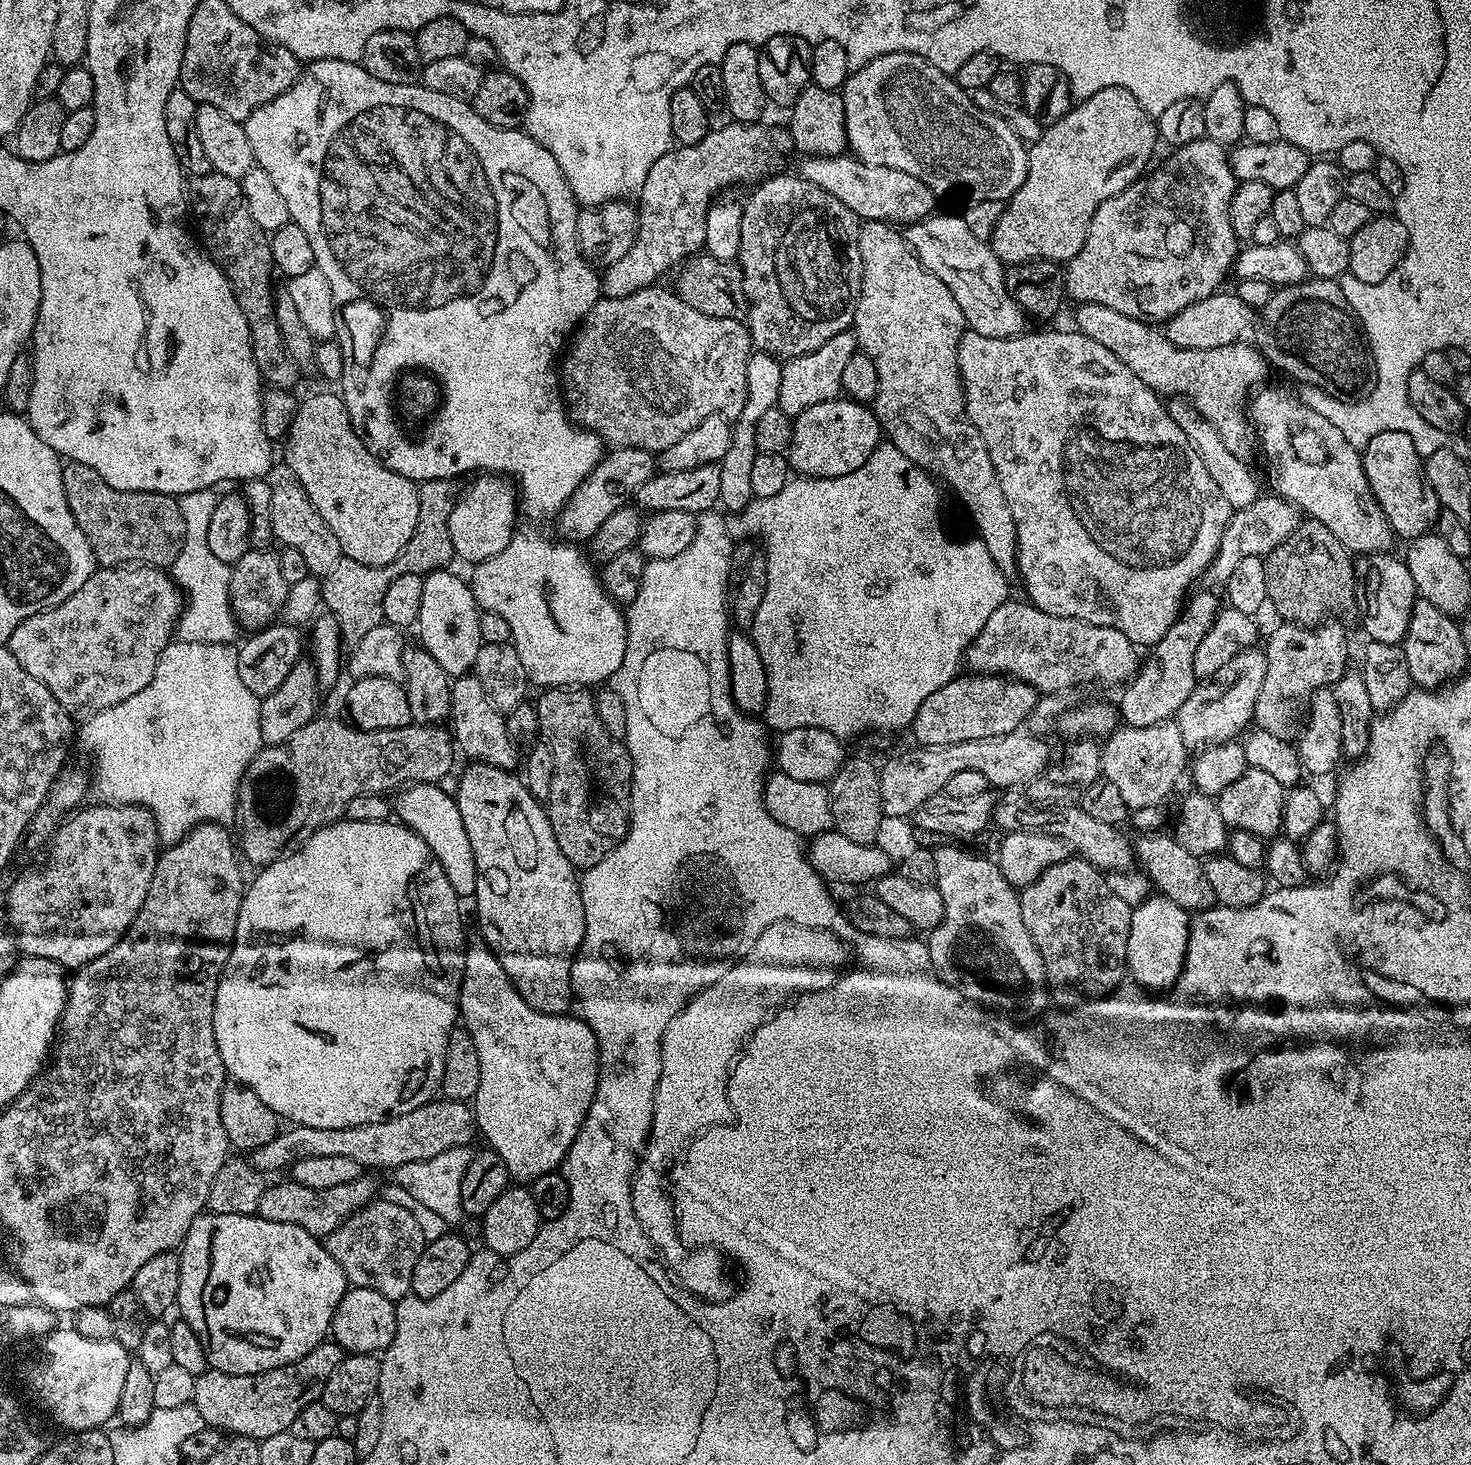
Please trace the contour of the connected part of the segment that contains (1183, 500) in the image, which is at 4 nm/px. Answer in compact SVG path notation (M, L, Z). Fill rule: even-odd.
M971 330L965 331L964 337L961 338L958 346L958 370L960 371L960 380L964 384L964 405L968 411L970 422L974 422L974 426L980 431L982 438L986 442L986 450L990 450L990 462L994 462L998 482L1002 482L1002 494L1006 494L1006 502L1010 505L1010 514L1014 514L1014 526L1018 530L1016 566L1019 579L1021 581L1024 579L1024 588L1028 591L1027 599L1030 603L1046 614L1065 616L1082 622L1090 622L1094 626L1110 626L1114 630L1122 630L1122 634L1126 634L1126 638L1130 638L1133 644L1151 646L1164 637L1166 632L1170 630L1170 626L1174 626L1174 622L1180 617L1180 609L1193 587L1191 584L1196 579L1199 581L1207 568L1212 565L1212 560L1218 554L1222 534L1225 533L1234 510L1230 506L1230 502L1226 502L1222 490L1218 490L1218 482L1214 482L1214 478L1210 478L1210 470L1206 470L1206 466L1202 466L1202 458L1194 450L1194 446L1188 441L1186 434L1178 426L1178 422L1174 422L1174 418L1170 418L1165 401L1161 399L1157 392L1150 390L1150 386L1146 386L1146 382L1142 382L1142 378L1138 378L1138 374L1134 374L1134 370L1130 370L1130 366L1126 366L1126 362L1122 362L1114 354L1110 354L1110 350L1106 350L1106 346L1094 342L1094 338L1086 338L1086 334L1082 334L1078 330L1071 331L1032 333L1029 331L1027 334L1011 336L1010 338L990 338L986 334L978 334Z

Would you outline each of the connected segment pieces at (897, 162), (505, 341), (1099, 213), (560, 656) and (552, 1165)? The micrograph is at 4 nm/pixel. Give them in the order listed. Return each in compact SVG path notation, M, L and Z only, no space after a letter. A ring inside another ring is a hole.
M895 52L894 54L882 54L870 62L866 62L861 68L855 69L849 75L842 89L844 98L844 125L848 135L848 148L854 153L856 159L870 166L890 166L894 170L902 170L905 174L912 174L930 186L930 190L935 192L937 197L944 196L965 196L965 201L975 202L978 200L998 200L1007 201L1008 197L1013 196L1026 182L1026 170L1028 169L1028 150L1029 145L1018 138L1018 134L1008 125L1003 115L996 112L987 112L986 110L977 110L972 101L971 95L965 92L963 88L957 86L955 79L949 73L938 70L930 66L921 58L909 52Z
M351 60L311 61L311 63L307 65L306 70L301 71L300 77L294 82L294 86L290 86L290 90L278 94L278 98L274 98L270 102L258 106L258 110L254 110L254 114L250 114L250 118L243 121L243 126L246 130L246 138L250 138L250 150L254 150L256 167L266 170L266 174L270 174L275 188L282 193L282 198L286 202L286 210L288 211L291 223L302 226L306 238L310 238L310 247L314 249L316 267L322 270L322 274L326 274L326 282L330 282L330 286L332 287L332 297L336 305L339 306L338 339L340 342L340 349L342 350L342 358L344 359L342 374L338 381L338 392L344 401L354 430L359 434L361 440L376 453L376 457L379 458L387 468L394 470L394 474L402 474L406 478L417 482L433 480L434 478L450 478L451 476L464 478L467 472L474 472L473 474L499 474L502 477L511 478L514 481L515 487L518 489L519 503L522 505L523 515L525 512L532 520L548 520L551 516L552 519L559 517L560 512L564 508L564 504L570 498L570 494L574 494L574 490L578 490L578 486L587 478L590 474L590 470L594 470L594 466L598 466L600 459L606 455L606 445L604 441L601 440L600 437L594 435L593 432L588 431L586 428L581 428L574 423L564 403L561 385L558 383L558 357L561 355L566 341L575 333L580 321L583 320L587 312L596 305L597 300L601 299L602 280L598 275L597 269L589 264L588 261L585 260L584 255L580 253L580 247L576 241L576 214L578 205L574 194L570 190L570 186L566 182L566 178L562 174L562 170L558 166L558 162L554 162L555 155L550 154L550 150L546 150L546 146L538 146L538 142L534 142L534 138L530 138L527 132L523 130L495 128L494 126L490 126L490 122L482 122L482 118L478 118L478 114L473 110L469 101L450 98L450 94L438 94L438 90L425 88L423 83L420 82L414 84L391 84L390 82L382 82L378 78L374 78L374 74L367 72L363 64ZM376 308L381 308L381 310L384 311L384 324L379 320L380 312ZM409 370L419 370L433 377L438 385L439 391L442 393L442 399L438 404L438 411L431 417L431 419L433 418L432 425L421 434L420 440L416 441L412 441L411 438L404 433L403 426L396 421L396 416L392 413L392 400L394 404L393 385L399 381L403 373Z
M1205 138L1189 144L1181 144L1173 152L1176 153L1156 173L1153 171L1143 183L1131 184L1126 190L1106 198L1106 202L1102 202L1102 206L1098 206L1098 210L1094 210L1094 218L1090 222L1086 242L1082 246L1082 250L1078 254L1074 254L1072 260L1067 261L1066 271L1063 273L1067 295L1072 295L1076 302L1110 306L1110 310L1118 310L1118 314L1126 314L1130 318L1138 318L1149 322L1166 322L1174 314L1186 310L1186 306L1194 306L1194 302L1201 302L1208 295L1214 295L1225 287L1224 279L1230 276L1233 271L1236 258L1240 255L1242 247L1241 241L1236 239L1234 226L1230 224L1230 218L1228 217L1230 198L1234 198L1234 190L1238 183L1232 169L1229 149L1223 144Z
M516 530L512 534L512 540L501 553L496 554L488 561L483 561L475 565L471 569L470 583L472 585L472 593L476 599L477 605L485 612L493 612L494 614L502 614L502 618L506 618L506 622L510 622L510 630L512 638L510 643L518 650L518 658L522 658L522 666L526 666L526 674L529 681L533 685L541 684L541 689L550 688L574 688L577 686L595 686L603 685L605 682L611 681L615 676L618 666L622 666L622 658L626 654L626 638L628 637L628 622L625 613L622 611L621 605L617 604L611 596L604 590L601 584L597 569L594 567L593 561L589 559L583 551L580 552L575 543L561 542L559 539L547 540L540 532L521 532Z
M477 942L476 945L467 949L464 957L464 981L460 987L460 1014L459 1019L462 1021L463 1027L468 1029L468 1033L474 1038L474 1046L478 1050L478 1062L482 1062L482 1082L478 1082L478 1090L476 1091L476 1099L474 1101L474 1115L476 1118L476 1127L479 1135L484 1135L484 1140L489 1149L498 1153L502 1158L502 1162L506 1162L508 1167L508 1175L517 1185L528 1186L533 1180L537 1180L542 1174L557 1171L563 1165L564 1156L570 1150L570 1146L574 1142L574 1138L578 1134L578 1130L582 1126L582 1122L586 1118L586 1114L590 1110L590 1106L594 1102L594 1094L598 1086L598 1078L600 1077L600 1058L602 1055L602 1044L596 1041L596 1032L587 1024L587 1019L581 1018L579 1015L573 1014L546 1014L534 1010L534 1006L530 1006L522 998L522 994L518 994L518 990L510 982L510 978L506 974L506 970L502 970L502 962L498 962L495 954L487 948L483 943Z

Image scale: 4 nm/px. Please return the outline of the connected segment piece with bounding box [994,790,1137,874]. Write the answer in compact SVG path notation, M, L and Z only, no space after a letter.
M1004 790L999 793L994 813L994 824L1005 833L1033 832L1034 834L1050 834L1070 842L1073 853L1079 859L1093 864L1101 872L1127 872L1137 863L1133 845L1124 837L1124 828L1101 822L1086 814L1079 803L1069 802L1059 806L1030 806L1030 801L1023 791Z

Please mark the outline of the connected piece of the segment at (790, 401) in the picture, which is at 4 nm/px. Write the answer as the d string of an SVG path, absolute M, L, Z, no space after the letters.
M849 330L834 334L818 346L818 350L810 350L810 354L795 356L793 360L785 360L782 364L782 383L778 386L776 407L786 415L795 418L802 410L810 410L810 406L818 406L818 402L830 402L841 395L842 373L846 362L858 351L855 331Z

